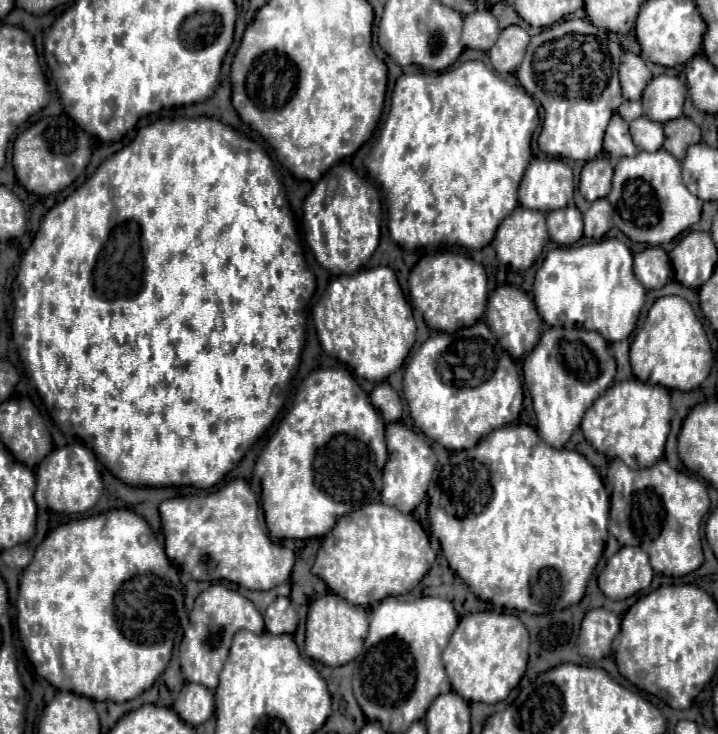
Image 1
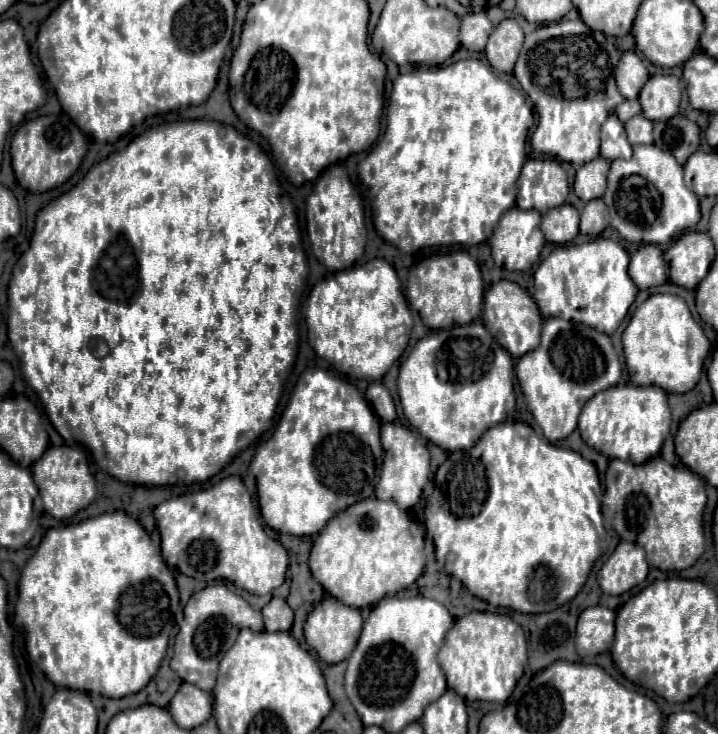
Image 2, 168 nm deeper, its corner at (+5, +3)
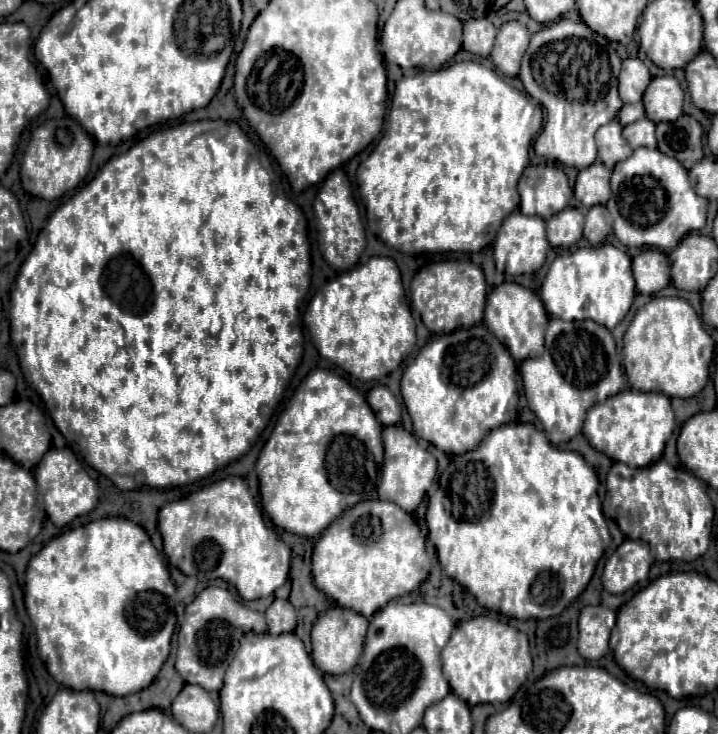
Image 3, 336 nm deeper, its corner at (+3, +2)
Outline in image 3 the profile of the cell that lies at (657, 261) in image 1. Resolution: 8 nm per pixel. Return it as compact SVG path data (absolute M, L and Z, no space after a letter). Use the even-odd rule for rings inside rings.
M643 249L633 257L633 277L637 293L653 295L669 285L669 261L663 251Z

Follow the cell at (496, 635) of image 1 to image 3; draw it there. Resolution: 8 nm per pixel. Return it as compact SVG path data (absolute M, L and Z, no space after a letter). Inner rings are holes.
M485 615L459 623L451 635L451 641L441 653L443 673L451 685L451 691L469 705L507 703L531 671L531 665L519 657L519 637L519 629Z

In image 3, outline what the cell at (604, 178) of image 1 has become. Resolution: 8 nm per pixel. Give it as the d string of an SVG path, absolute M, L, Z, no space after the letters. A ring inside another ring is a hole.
M601 161L579 171L575 181L575 197L585 205L603 205L609 199L609 177L611 169L607 169Z

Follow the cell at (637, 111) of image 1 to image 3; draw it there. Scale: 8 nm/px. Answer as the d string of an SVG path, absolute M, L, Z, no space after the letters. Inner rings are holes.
M627 103L627 105L621 107L621 111L617 115L621 125L629 125L629 123L641 119L641 117L645 117L645 109L643 109L641 103Z

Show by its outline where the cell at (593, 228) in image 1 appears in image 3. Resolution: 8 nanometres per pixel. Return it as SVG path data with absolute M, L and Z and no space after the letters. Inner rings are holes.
M595 205L589 209L587 217L585 217L585 229L583 229L583 237L591 243L597 245L601 243L607 233L611 231L611 223L613 219L609 217L609 211L605 205Z

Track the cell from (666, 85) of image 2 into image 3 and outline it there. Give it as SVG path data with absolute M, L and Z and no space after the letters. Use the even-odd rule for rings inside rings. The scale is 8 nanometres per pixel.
M673 75L655 77L643 95L645 113L653 123L677 121L683 113L683 97L685 93Z

